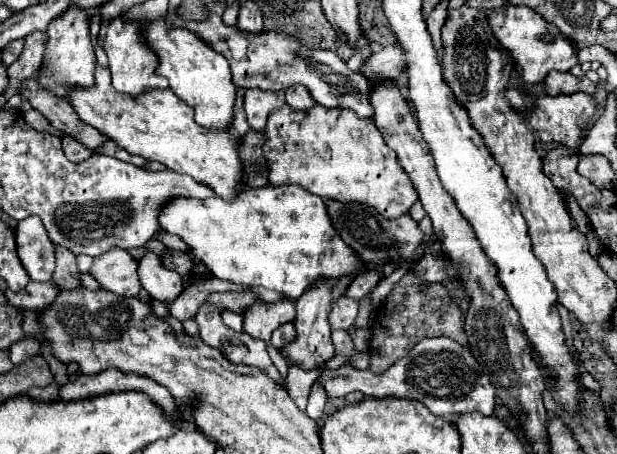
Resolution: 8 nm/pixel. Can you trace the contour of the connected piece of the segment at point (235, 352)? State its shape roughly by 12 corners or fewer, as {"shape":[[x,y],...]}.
{"shape":[[203,303],[195,321],[207,345],[283,385],[265,341],[229,329],[217,307]]}

